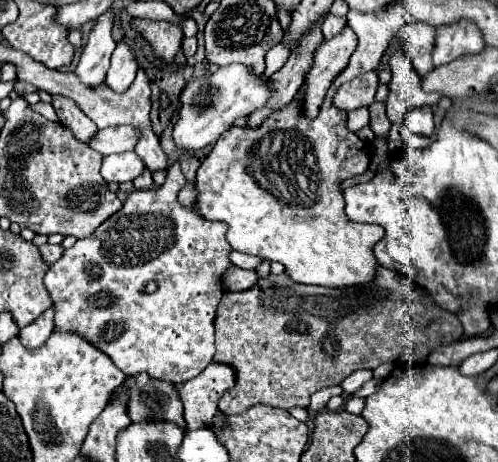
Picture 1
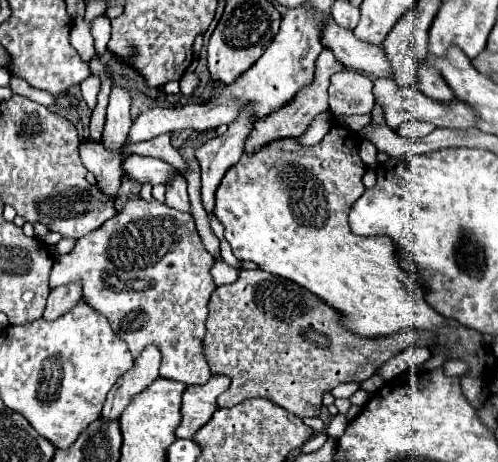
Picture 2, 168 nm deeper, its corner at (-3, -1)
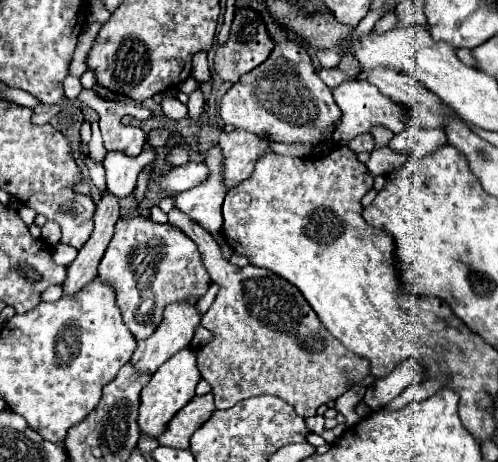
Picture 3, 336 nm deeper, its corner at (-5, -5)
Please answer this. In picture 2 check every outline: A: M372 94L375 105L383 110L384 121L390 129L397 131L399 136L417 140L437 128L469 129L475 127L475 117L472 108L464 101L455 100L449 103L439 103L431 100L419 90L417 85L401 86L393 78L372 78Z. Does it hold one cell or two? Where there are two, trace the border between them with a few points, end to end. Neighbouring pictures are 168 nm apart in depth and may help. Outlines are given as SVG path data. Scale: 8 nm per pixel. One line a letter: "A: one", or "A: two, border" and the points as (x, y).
A: two, border (435, 127), (429, 121), (411, 119), (405, 121), (397, 130)

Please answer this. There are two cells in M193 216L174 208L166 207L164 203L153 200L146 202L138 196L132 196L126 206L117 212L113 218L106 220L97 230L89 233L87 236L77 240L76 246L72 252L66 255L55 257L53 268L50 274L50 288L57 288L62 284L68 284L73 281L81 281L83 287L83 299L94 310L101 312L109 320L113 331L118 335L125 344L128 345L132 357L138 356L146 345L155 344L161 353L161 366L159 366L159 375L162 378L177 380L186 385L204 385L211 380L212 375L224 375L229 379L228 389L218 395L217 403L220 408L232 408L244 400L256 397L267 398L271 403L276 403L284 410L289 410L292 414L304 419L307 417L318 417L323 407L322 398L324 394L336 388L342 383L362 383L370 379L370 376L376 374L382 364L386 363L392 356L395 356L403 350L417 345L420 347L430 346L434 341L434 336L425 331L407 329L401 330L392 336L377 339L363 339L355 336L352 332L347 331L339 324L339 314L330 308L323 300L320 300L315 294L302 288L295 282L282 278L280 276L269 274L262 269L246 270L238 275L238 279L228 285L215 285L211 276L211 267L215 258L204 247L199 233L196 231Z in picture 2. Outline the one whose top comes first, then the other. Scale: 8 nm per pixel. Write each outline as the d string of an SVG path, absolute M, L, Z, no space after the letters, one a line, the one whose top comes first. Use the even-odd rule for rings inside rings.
M132 196L113 218L78 239L72 252L55 257L50 288L81 281L83 299L109 320L116 335L128 345L132 357L138 356L146 345L155 344L161 353L160 377L186 385L204 385L213 375L203 357L202 340L206 334L208 302L216 287L211 276L215 258L204 247L194 223L190 214L166 207L157 200L146 202Z
M262 269L258 270L246 270L244 273L238 275L238 279L228 285L217 285L215 287L214 293L210 296L210 301L208 302L208 313L205 323L206 334L203 337L203 357L206 359L206 363L210 367L210 372L213 375L224 375L229 379L230 384L228 389L222 394L218 395L217 403L220 408L232 408L236 404L244 402L244 400L256 397L267 398L271 400L271 403L276 403L284 410L289 410L292 414L299 416L299 418L304 419L307 417L318 417L320 410L323 407L322 398L324 394L336 388L342 383L362 383L364 380L370 379L370 376L376 374L380 369L382 364L386 363L392 356L395 356L403 350L417 345L420 347L430 346L434 341L434 336L431 333L425 331L407 329L401 330L398 333L392 334L392 336L386 336L385 338L377 339L363 339L359 336L355 336L352 332L347 331L339 324L339 314L330 308L323 300L320 300L315 294L302 288L295 282L282 278L280 276L269 274Z

